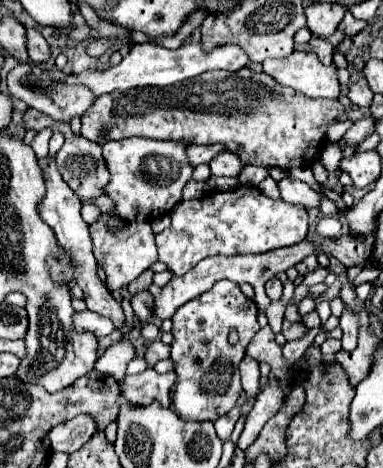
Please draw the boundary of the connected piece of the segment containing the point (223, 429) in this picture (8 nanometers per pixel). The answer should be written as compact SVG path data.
M241 394L239 404L237 404L231 412L227 412L227 414L223 414L221 418L215 420L215 430L217 430L217 436L219 436L219 438L223 438L223 440L229 440L229 438L231 438L233 428L235 428L235 422L239 420L239 408L241 408L243 402L245 402L245 394Z

